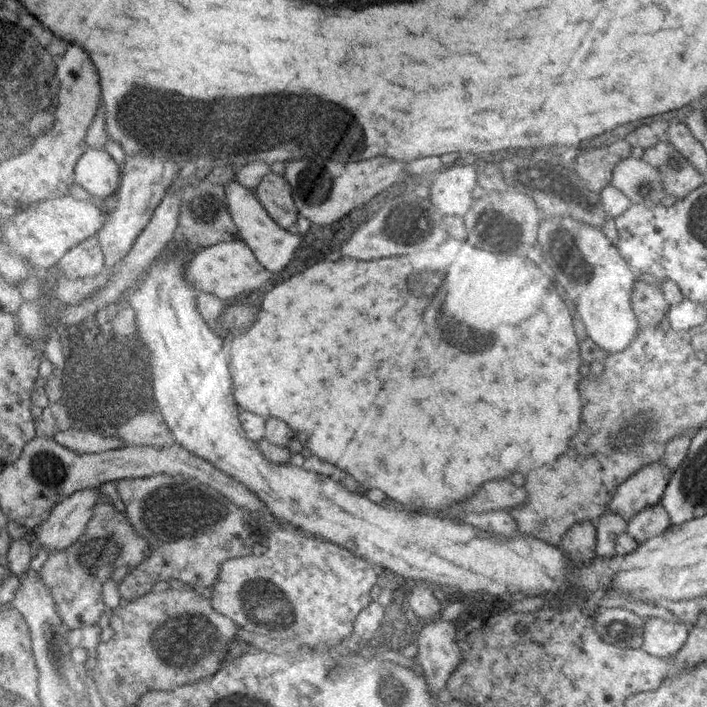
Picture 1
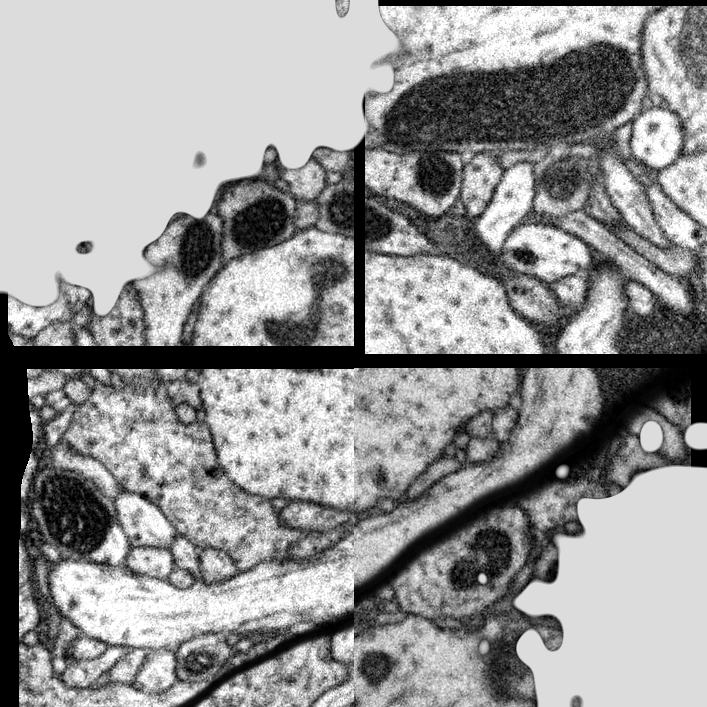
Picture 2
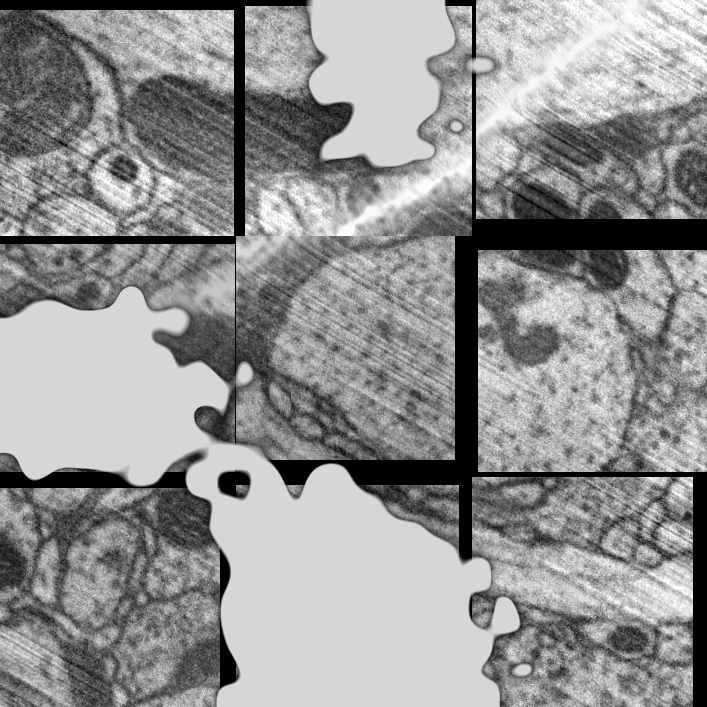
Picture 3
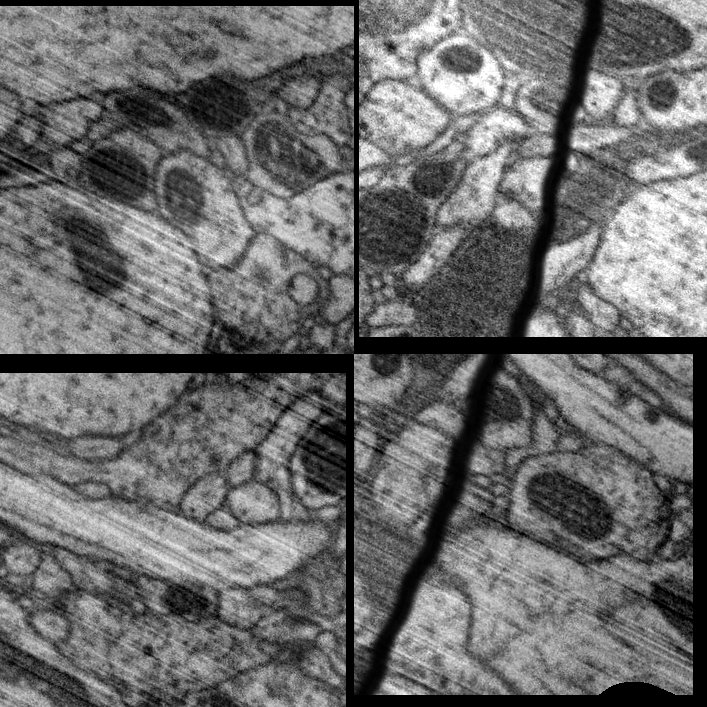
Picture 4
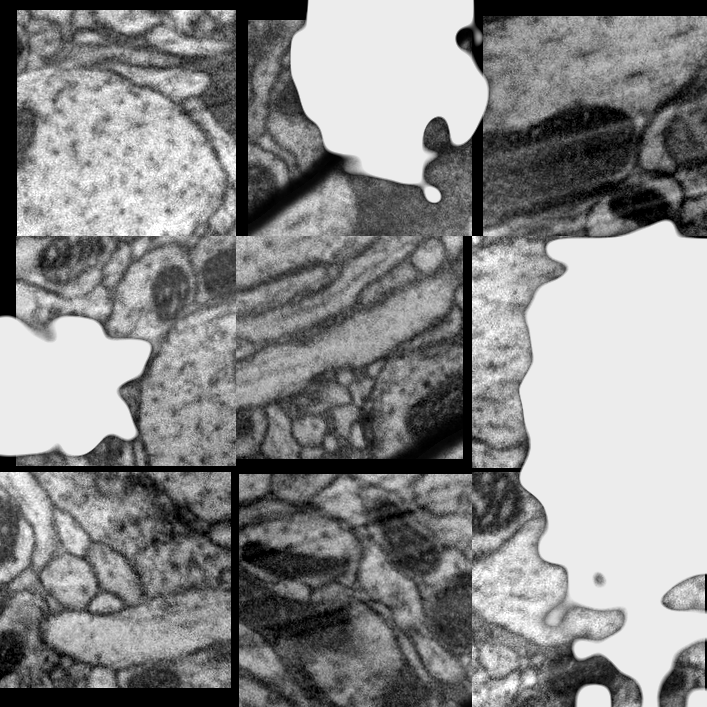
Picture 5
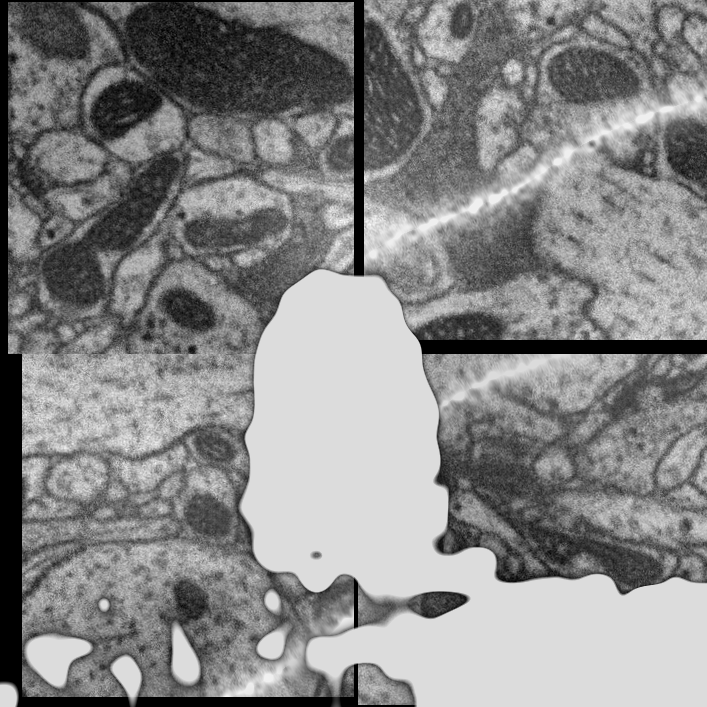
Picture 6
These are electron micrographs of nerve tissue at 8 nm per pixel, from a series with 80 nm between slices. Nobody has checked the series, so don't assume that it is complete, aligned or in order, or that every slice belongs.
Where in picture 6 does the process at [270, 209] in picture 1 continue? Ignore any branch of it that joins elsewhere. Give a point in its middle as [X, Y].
[316, 128]

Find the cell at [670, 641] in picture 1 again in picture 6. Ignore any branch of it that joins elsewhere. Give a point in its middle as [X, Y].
[691, 573]

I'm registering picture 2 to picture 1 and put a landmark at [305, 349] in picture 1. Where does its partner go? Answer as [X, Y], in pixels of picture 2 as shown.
[469, 340]

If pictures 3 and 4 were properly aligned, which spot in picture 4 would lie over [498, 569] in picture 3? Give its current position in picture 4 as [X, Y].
[66, 522]

